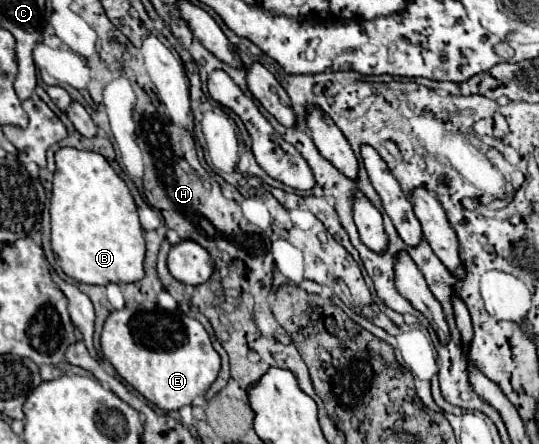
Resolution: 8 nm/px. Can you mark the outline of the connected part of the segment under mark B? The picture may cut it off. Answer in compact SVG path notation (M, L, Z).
M60 148L52 182L52 250L66 276L82 284L138 282L144 276L144 230L124 180L98 152Z

